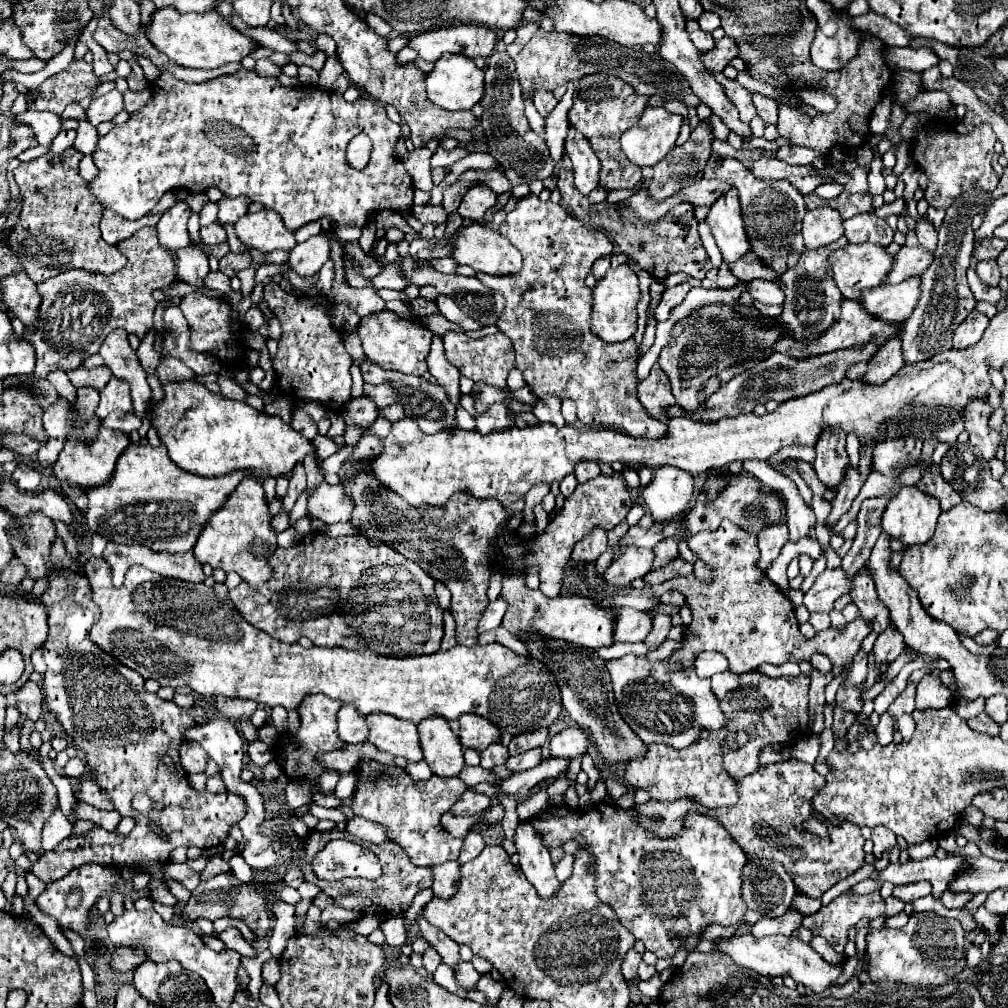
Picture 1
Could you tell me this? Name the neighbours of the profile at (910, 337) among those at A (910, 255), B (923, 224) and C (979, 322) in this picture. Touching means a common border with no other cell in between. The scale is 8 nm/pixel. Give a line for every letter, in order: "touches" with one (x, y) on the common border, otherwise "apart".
A: touches (930, 265)
B: touches (936, 241)
C: touches (959, 325)

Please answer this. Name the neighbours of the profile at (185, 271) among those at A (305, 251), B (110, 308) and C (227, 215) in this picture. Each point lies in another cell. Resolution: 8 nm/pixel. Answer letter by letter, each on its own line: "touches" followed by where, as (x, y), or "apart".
A: apart
B: touches (175, 265)
C: apart

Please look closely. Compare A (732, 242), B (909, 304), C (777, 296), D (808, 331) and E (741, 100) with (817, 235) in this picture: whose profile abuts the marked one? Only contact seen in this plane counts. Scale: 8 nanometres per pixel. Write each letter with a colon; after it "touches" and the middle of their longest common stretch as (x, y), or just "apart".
A: apart
B: apart
C: apart
D: touches (816, 248)
E: apart

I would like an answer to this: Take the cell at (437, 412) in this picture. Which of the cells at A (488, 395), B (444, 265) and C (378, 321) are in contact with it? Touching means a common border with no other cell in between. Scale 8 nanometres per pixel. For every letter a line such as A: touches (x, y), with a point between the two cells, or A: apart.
A: apart
B: apart
C: touches (392, 370)

